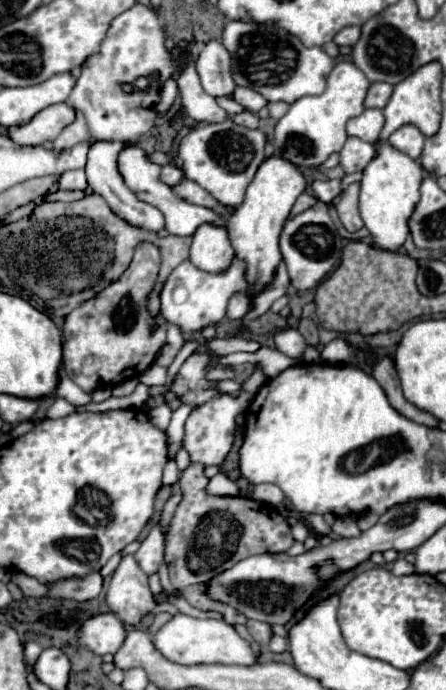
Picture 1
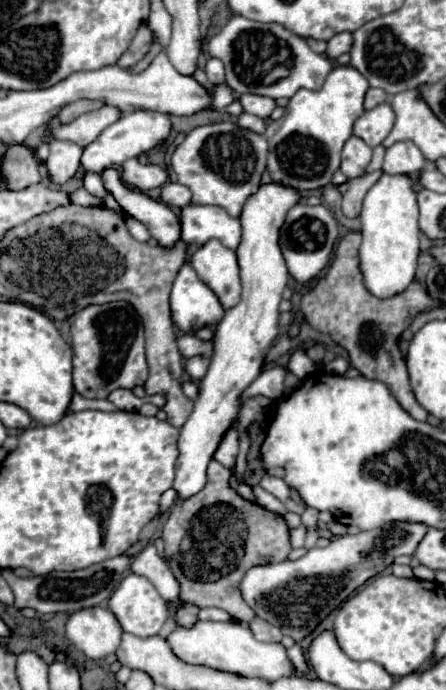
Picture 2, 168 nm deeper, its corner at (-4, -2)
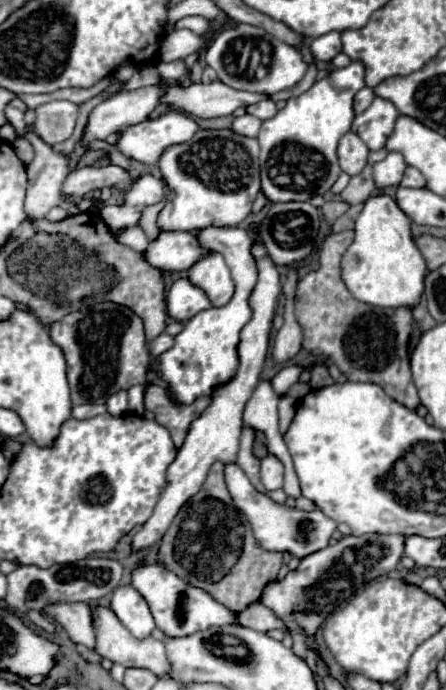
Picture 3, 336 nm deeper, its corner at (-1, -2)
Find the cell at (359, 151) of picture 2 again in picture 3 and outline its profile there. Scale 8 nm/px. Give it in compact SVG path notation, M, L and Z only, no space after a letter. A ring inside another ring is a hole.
M349 131L339 139L339 147L337 147L337 155L339 155L339 165L345 173L349 175L357 175L361 173L361 169L367 165L367 155L369 149L367 145L359 139L357 133Z

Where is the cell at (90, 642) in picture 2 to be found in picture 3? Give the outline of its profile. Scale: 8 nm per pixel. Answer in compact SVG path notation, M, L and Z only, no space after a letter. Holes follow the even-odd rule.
M49 603L43 613L61 623L63 629L69 633L71 641L89 649L95 647L93 615L87 603Z

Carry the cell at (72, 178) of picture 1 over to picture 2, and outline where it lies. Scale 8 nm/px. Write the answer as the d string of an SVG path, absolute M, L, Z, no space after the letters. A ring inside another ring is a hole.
M87 172L86 175L84 175L84 179L82 179L82 187L84 187L88 193L96 195L96 197L101 200L104 195L107 195L100 175L96 173Z

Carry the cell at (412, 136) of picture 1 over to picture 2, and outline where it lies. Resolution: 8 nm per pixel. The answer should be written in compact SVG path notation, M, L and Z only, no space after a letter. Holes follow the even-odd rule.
M400 141L386 149L382 171L390 175L412 175L424 169L426 163L428 161L424 159L424 155L420 155L420 149L414 143Z

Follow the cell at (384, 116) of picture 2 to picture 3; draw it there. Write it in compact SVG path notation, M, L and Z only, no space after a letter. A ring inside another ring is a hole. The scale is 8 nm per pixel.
M373 99L369 109L353 119L353 131L367 143L369 149L383 149L389 135L393 133L395 121L399 117L397 107L387 99Z

